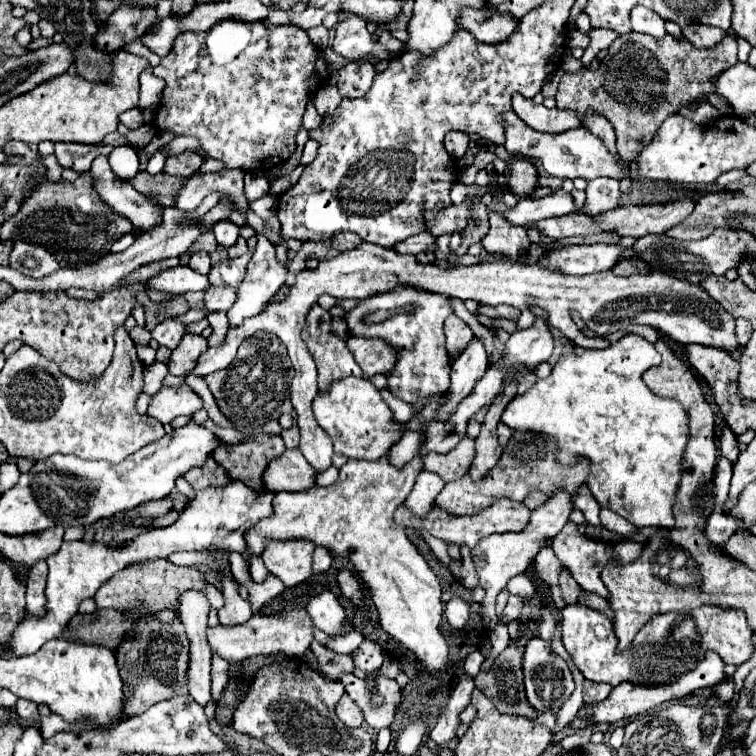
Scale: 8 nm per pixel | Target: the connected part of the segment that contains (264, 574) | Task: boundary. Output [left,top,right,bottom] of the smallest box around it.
[250,558,268,582]

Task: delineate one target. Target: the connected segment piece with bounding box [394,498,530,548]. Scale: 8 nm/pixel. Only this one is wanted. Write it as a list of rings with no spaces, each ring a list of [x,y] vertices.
[[[502,498],[500,502],[496,502],[494,506],[482,510],[480,514],[474,514],[474,516],[450,516],[446,514],[444,510],[440,508],[432,508],[426,516],[422,518],[416,518],[412,516],[410,512],[406,512],[404,506],[398,506],[396,514],[394,514],[394,522],[396,524],[402,524],[406,528],[414,528],[418,532],[426,530],[428,534],[432,534],[434,538],[440,538],[444,544],[456,544],[456,546],[468,546],[468,548],[474,548],[478,538],[484,538],[484,536],[490,536],[490,534],[504,534],[504,532],[522,532],[526,528],[530,520],[530,510],[522,504],[522,502],[512,502],[512,500],[506,500]]]

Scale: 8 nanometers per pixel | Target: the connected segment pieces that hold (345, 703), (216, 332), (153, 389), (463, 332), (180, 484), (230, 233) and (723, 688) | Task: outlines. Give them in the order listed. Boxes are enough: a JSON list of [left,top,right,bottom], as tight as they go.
[[336,694,364,728],[208,312,228,346],[143,361,168,396],[444,316,472,354],[175,476,196,503],[214,220,240,248],[716,680,734,702]]

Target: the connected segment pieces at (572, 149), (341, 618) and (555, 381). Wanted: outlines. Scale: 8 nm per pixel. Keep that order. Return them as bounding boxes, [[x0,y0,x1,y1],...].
[[504,110,624,182],[306,590,346,636],[500,334,690,528]]

